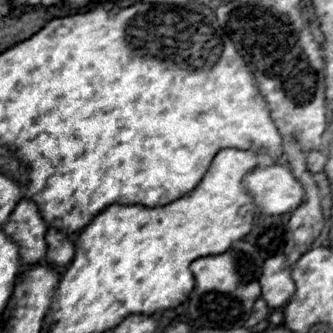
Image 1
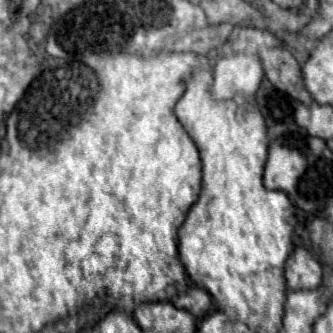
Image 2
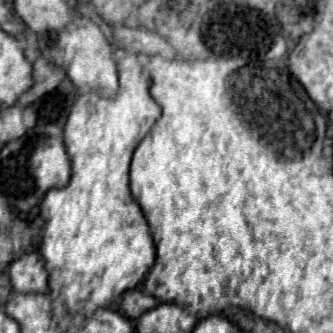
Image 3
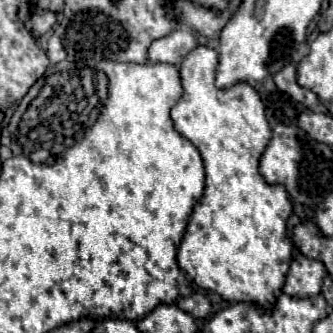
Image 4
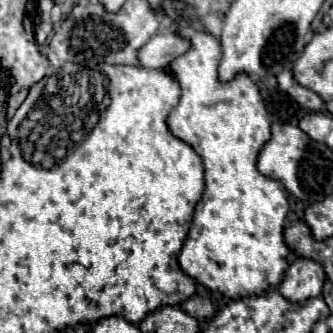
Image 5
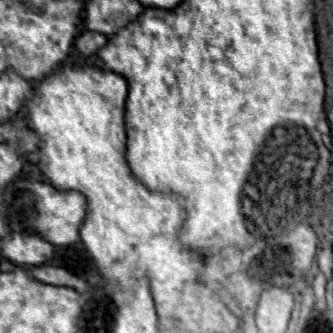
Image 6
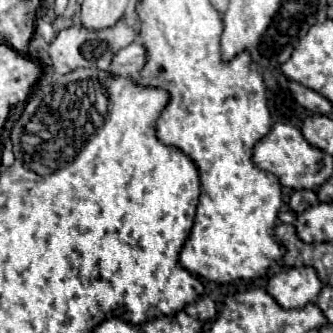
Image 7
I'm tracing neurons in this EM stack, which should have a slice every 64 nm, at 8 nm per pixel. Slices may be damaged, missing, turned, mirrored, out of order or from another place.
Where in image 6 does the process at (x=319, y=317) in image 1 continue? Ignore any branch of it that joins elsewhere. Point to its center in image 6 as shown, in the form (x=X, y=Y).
(x=27, y=316)

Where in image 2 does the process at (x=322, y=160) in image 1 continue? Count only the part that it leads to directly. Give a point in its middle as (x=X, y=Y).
(x=216, y=36)

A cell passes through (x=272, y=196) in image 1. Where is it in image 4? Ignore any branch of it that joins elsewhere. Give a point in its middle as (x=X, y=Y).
(x=265, y=34)

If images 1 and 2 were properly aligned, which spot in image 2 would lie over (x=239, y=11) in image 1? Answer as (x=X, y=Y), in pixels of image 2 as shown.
(x=59, y=33)

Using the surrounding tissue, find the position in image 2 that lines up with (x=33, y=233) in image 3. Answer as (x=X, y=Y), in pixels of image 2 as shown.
(x=299, y=233)

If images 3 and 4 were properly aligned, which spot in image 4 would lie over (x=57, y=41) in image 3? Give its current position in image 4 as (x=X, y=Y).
(x=275, y=41)

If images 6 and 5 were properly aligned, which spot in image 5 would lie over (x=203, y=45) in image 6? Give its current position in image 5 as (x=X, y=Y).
(x=94, y=271)

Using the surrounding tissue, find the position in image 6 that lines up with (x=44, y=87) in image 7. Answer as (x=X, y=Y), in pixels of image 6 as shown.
(x=308, y=204)

